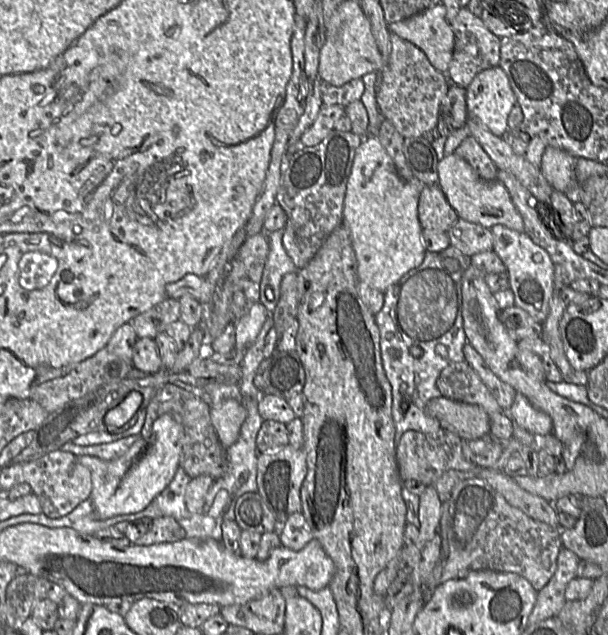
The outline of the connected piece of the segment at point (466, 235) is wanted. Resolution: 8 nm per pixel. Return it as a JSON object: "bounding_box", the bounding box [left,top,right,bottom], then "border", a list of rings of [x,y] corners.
{"bounding_box":[448,219,493,257],"border":[[[459,219],[448,231],[450,245],[469,257],[474,254],[493,251],[491,229]]]}

